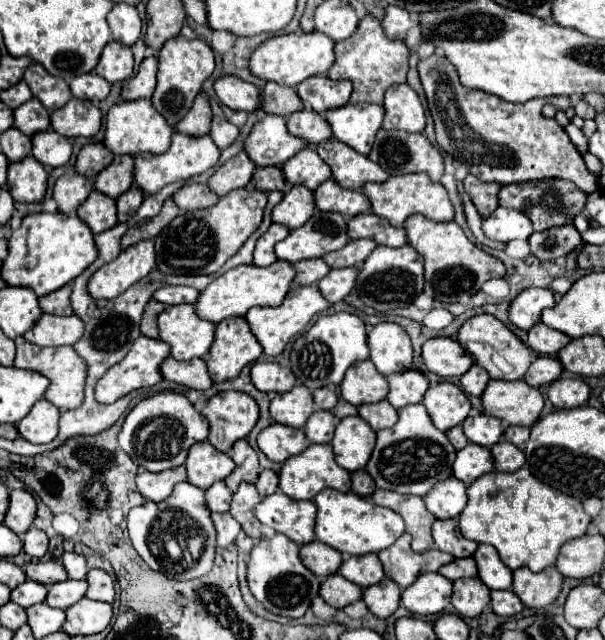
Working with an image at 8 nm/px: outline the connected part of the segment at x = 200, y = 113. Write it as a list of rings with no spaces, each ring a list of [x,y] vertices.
[[[199,92],[199,96],[195,98],[187,116],[183,120],[179,120],[177,130],[183,134],[189,134],[189,136],[203,136],[209,132],[211,118],[213,118],[211,104],[209,104],[205,92]]]

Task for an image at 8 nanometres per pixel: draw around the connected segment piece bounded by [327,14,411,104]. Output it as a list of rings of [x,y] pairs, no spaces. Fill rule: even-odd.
[[[365,14],[361,18],[357,30],[349,40],[341,40],[335,44],[335,64],[331,66],[329,74],[333,80],[351,80],[353,82],[353,94],[351,102],[369,102],[369,104],[383,104],[383,94],[387,88],[393,84],[401,84],[407,78],[407,68],[409,68],[409,54],[411,50],[403,40],[391,40],[387,38],[381,20]]]

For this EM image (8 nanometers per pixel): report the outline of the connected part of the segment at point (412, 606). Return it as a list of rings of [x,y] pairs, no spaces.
[[[421,574],[411,586],[407,586],[401,594],[403,606],[413,614],[439,614],[447,608],[451,598],[451,582],[435,574]]]

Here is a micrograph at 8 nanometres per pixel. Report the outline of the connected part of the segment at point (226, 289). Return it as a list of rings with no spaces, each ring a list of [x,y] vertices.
[[[275,260],[271,266],[259,268],[255,264],[241,264],[233,270],[227,270],[217,280],[213,280],[197,300],[197,314],[211,322],[221,322],[229,316],[245,316],[253,306],[277,306],[287,296],[295,278],[295,268],[291,262]]]

